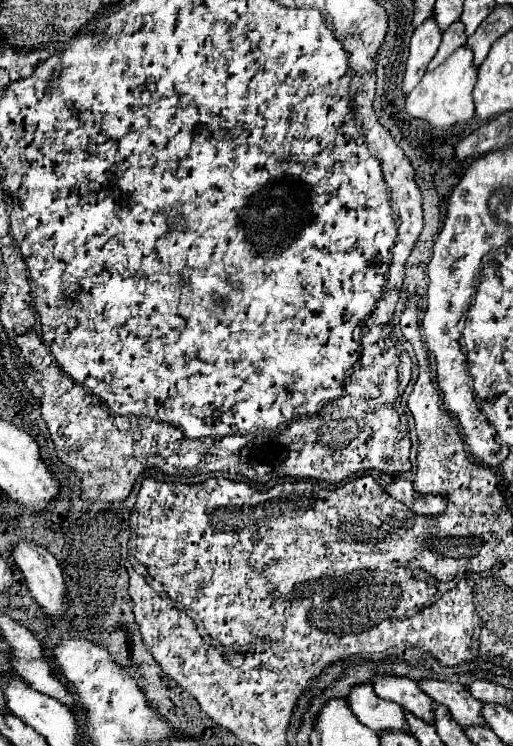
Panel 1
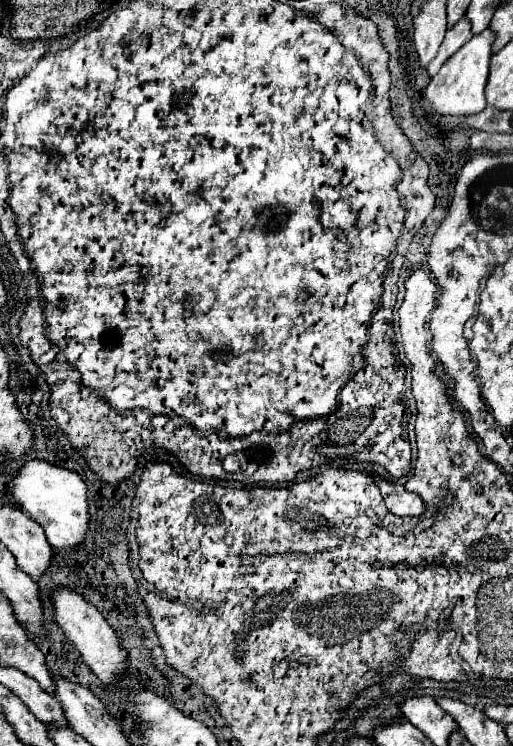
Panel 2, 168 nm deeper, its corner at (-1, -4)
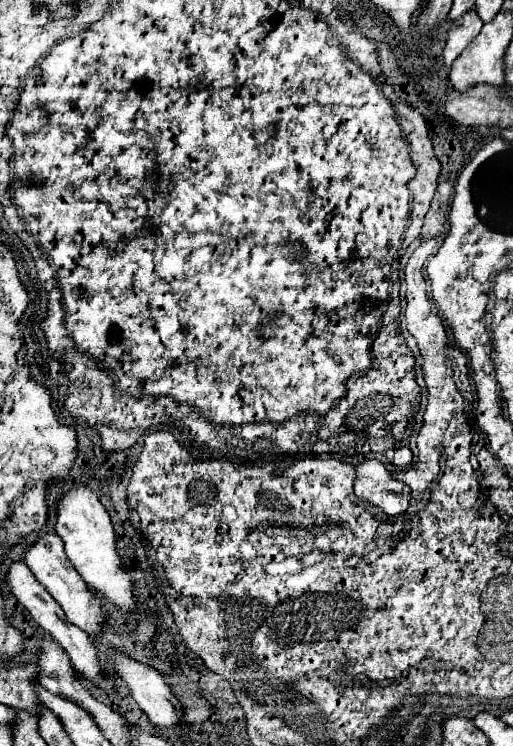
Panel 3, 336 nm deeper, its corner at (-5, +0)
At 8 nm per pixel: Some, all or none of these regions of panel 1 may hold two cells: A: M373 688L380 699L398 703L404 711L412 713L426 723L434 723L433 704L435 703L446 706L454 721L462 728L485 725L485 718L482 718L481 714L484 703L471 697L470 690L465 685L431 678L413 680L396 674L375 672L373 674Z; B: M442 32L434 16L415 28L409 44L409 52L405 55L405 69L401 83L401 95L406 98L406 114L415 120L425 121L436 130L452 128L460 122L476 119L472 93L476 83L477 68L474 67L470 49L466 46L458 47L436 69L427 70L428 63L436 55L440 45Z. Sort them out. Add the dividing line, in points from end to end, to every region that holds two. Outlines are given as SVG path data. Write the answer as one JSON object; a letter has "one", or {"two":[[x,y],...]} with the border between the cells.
{"A":{"two":[[417,680],[417,685],[434,702]]},"B":{"two":[[427,70],[416,84],[405,97]]}}

